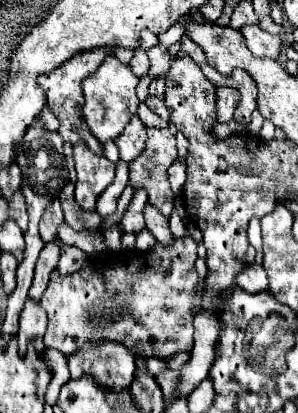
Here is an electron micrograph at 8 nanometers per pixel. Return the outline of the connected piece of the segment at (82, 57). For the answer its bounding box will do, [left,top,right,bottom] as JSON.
[38,48,110,154]

